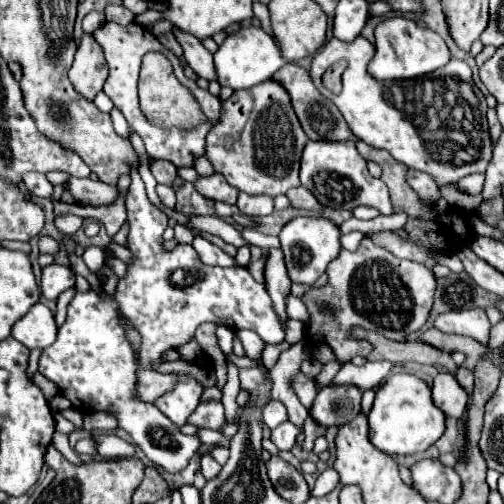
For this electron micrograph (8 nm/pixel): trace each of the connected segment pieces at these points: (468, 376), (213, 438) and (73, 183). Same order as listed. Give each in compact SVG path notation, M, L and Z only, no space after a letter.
M459 368L455 378L459 380L459 384L463 384L463 388L467 388L467 392L471 394L473 390L473 370L467 370L467 368Z
M197 430L197 438L201 444L215 444L215 442L223 442L223 446L229 446L229 438L223 438L221 432L215 430Z
M69 178L69 192L81 206L107 206L121 196L117 186L95 182L91 178Z

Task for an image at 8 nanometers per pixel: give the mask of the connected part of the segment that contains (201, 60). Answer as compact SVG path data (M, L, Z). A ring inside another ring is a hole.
M179 28L173 30L177 40L183 46L183 56L187 60L187 64L193 68L193 72L205 80L217 80L217 72L215 72L215 64L213 64L213 54L203 48L201 40L197 40L195 36L181 32Z

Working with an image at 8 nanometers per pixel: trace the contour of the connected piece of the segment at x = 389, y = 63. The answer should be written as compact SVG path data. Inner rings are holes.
M395 16L383 20L375 28L375 56L369 64L369 72L373 78L387 80L387 78L417 78L423 74L429 74L441 66L445 66L451 60L451 52L445 44L445 40L431 28L417 26L413 20Z

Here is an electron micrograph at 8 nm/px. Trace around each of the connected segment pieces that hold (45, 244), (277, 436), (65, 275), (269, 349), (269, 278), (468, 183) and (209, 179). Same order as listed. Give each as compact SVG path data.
M41 236L41 238L39 238L39 250L41 250L43 254L57 254L59 242L53 240L51 236Z
M287 420L287 422L279 424L279 426L273 430L273 434L271 434L271 442L273 442L279 450L291 450L291 448L295 446L299 434L301 434L301 428Z
M49 264L43 268L43 276L41 276L41 294L47 300L57 300L61 292L65 292L67 288L75 286L75 274L69 266L61 266L61 264Z
M286 341L281 342L281 344L277 344L277 346L265 344L265 350L263 350L263 354L261 354L261 358L263 358L265 366L267 366L267 368L273 368L279 358L279 354L290 347L291 345Z
M279 248L269 250L267 266L265 266L265 286L267 286L269 296L273 298L273 306L277 308L279 316L285 322L287 320L287 314L285 314L285 296L287 296L287 292L291 288L291 280L289 280L287 270L285 270L283 252Z
M473 174L473 176L465 176L461 182L457 182L457 188L459 188L459 192L475 196L475 194L481 194L483 182L485 182L483 174Z
M213 172L211 176L199 176L193 184L201 196L205 196L209 200L221 200L227 204L235 204L237 194L239 194L239 190L229 186L227 180L217 172Z

